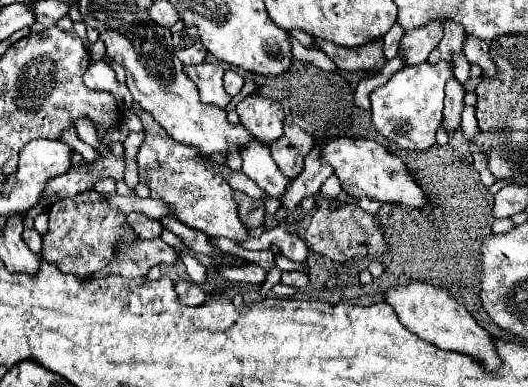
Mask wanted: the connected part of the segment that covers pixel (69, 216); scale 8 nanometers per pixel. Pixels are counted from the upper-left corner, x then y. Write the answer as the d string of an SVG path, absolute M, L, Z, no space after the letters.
M83 192L83 194L77 194L75 198L65 198L49 208L49 230L43 236L43 252L41 254L43 254L43 260L59 266L59 270L63 274L87 276L87 274L93 274L93 272L105 268L113 260L115 246L121 238L125 238L127 242L137 240L137 236L125 228L125 216L111 210L99 192Z

